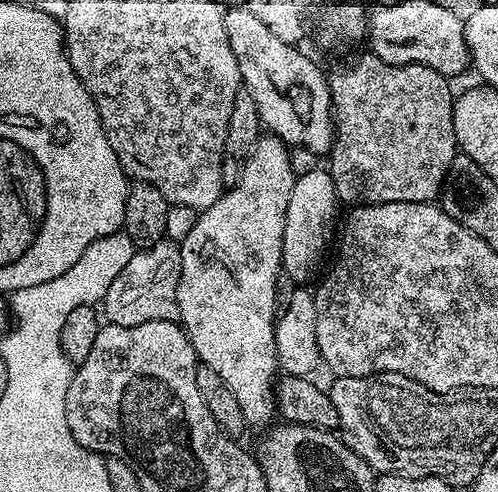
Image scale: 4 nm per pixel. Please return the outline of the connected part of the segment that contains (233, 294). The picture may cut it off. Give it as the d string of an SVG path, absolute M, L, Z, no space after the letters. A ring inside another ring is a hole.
M274 136L260 137L258 144L242 163L239 183L224 189L223 195L211 207L200 213L193 232L179 243L181 272L177 284L179 322L193 344L195 356L202 365L213 368L225 385L237 396L248 427L267 428L276 421L275 391L279 361L275 355L275 285L281 281L283 265L283 237L285 236L285 208L289 208L289 192L297 170L291 167L287 143Z

